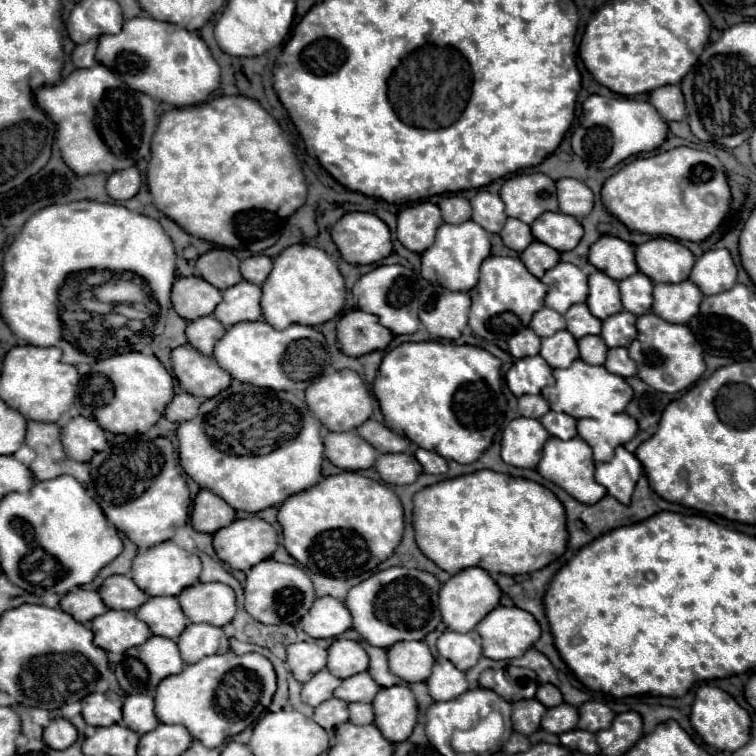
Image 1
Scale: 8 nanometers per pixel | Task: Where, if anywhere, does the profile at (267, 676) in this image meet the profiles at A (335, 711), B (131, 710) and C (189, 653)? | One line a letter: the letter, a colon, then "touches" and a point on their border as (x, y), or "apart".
A: apart
B: touches (154, 710)
C: touches (207, 656)

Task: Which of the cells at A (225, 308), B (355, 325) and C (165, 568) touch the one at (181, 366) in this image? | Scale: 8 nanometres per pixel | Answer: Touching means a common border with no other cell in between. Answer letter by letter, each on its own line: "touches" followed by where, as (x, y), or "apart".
A: apart
B: apart
C: apart

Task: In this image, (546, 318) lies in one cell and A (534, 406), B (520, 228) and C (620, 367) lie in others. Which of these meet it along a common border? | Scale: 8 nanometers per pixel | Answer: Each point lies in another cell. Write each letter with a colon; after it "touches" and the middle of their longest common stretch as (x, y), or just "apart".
A: apart
B: apart
C: apart

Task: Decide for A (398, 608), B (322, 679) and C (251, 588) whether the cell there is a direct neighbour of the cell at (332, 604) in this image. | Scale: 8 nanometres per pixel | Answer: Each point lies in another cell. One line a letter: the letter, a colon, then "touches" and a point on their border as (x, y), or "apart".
A: touches (348, 612)
B: apart
C: touches (308, 609)

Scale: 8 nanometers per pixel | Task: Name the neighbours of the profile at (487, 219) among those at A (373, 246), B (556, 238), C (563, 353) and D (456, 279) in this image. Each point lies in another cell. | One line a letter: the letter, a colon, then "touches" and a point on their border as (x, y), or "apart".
A: apart
B: apart
C: apart
D: touches (481, 226)

